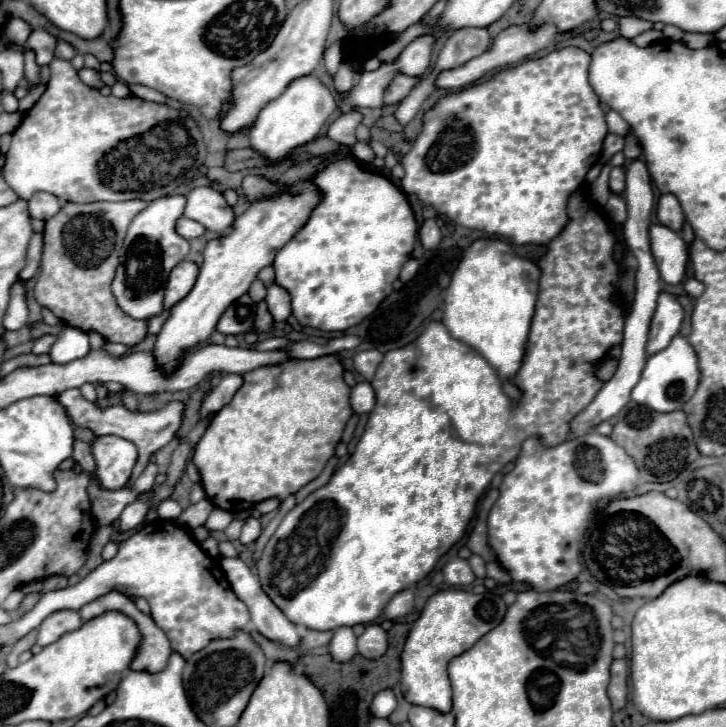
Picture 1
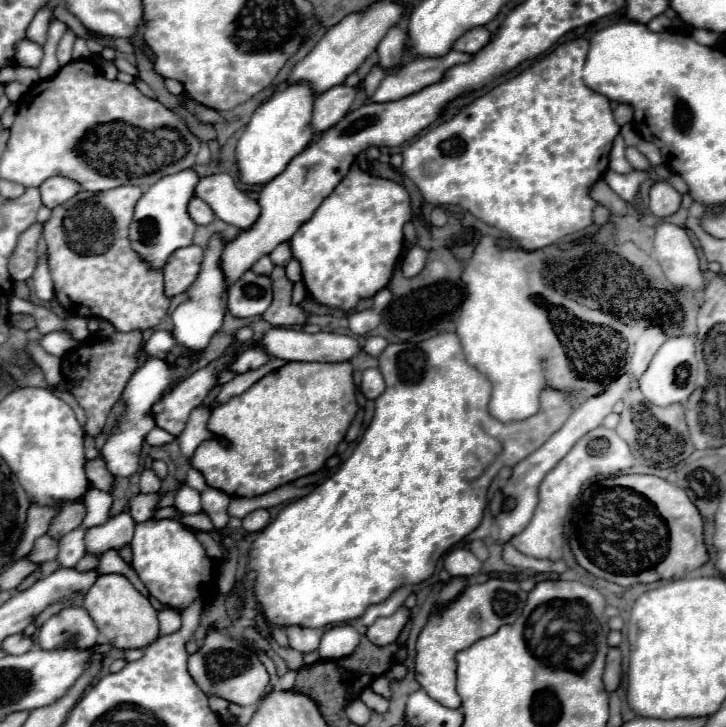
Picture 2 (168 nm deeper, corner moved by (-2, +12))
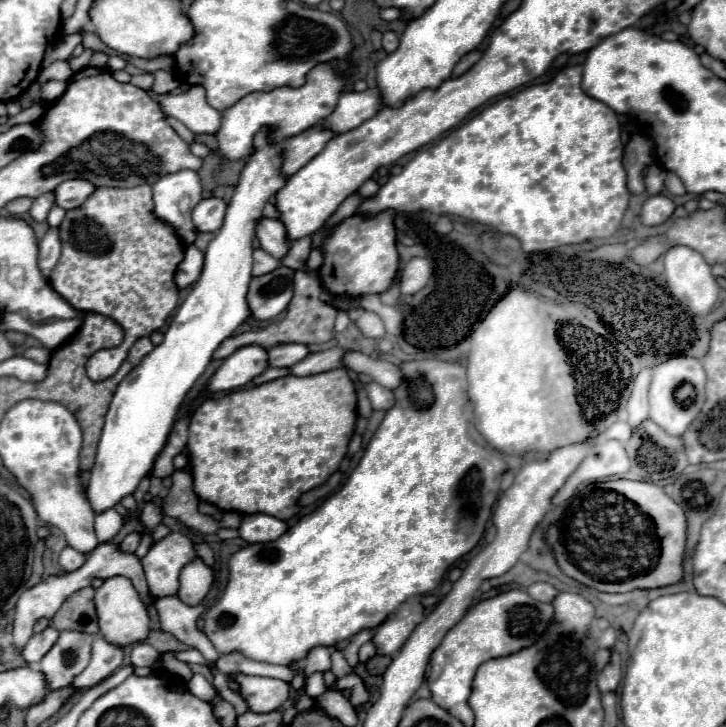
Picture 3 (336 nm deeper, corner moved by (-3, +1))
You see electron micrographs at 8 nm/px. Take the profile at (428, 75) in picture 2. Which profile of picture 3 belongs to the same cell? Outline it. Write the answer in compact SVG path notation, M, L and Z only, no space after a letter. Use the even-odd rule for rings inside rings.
M367 89L363 93L345 91L341 93L333 113L325 117L323 127L333 131L335 135L341 135L371 119L379 109L381 107L377 107L377 89Z

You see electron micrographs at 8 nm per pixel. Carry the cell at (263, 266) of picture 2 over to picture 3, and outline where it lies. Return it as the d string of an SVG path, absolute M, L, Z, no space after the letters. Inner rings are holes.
M255 249L253 251L253 275L259 277L259 275L265 275L273 269L279 267L279 261L275 257L271 257L269 253L265 253L263 249Z

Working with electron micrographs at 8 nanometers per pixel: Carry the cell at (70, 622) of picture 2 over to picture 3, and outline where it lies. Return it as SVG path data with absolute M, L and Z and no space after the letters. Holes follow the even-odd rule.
M63 631L59 635L53 649L39 663L47 691L57 691L73 683L89 663L91 643L93 635L77 635L77 631Z

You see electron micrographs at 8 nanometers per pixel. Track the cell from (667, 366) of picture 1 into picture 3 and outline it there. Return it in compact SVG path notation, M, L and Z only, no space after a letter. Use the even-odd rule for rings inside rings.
M683 355L671 357L653 369L653 379L649 387L649 419L655 421L661 429L665 429L669 435L677 435L677 437L683 435L687 427L693 423L693 419L697 417L697 413L701 411L703 403L705 403L705 369L699 359L689 359ZM681 383L691 383L697 391L697 397L691 407L681 407L675 403L673 393Z

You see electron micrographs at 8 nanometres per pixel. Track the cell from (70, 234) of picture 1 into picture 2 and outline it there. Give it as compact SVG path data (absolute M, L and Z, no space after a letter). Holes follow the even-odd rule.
M112 188L108 192L78 192L68 202L52 210L50 220L44 224L44 240L48 244L48 268L54 282L56 300L68 314L96 316L110 322L118 332L152 330L168 312L170 298L164 296L162 272L150 270L128 244L128 224L132 222L136 200L142 188Z

